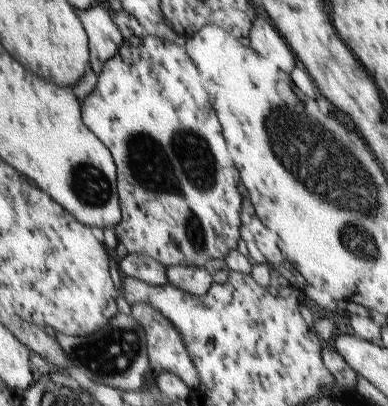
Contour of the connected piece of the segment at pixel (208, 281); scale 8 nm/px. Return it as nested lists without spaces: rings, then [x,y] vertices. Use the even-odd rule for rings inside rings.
[[[173,265],[167,267],[167,280],[171,285],[195,295],[207,295],[213,285],[209,267],[191,267],[191,265]]]

